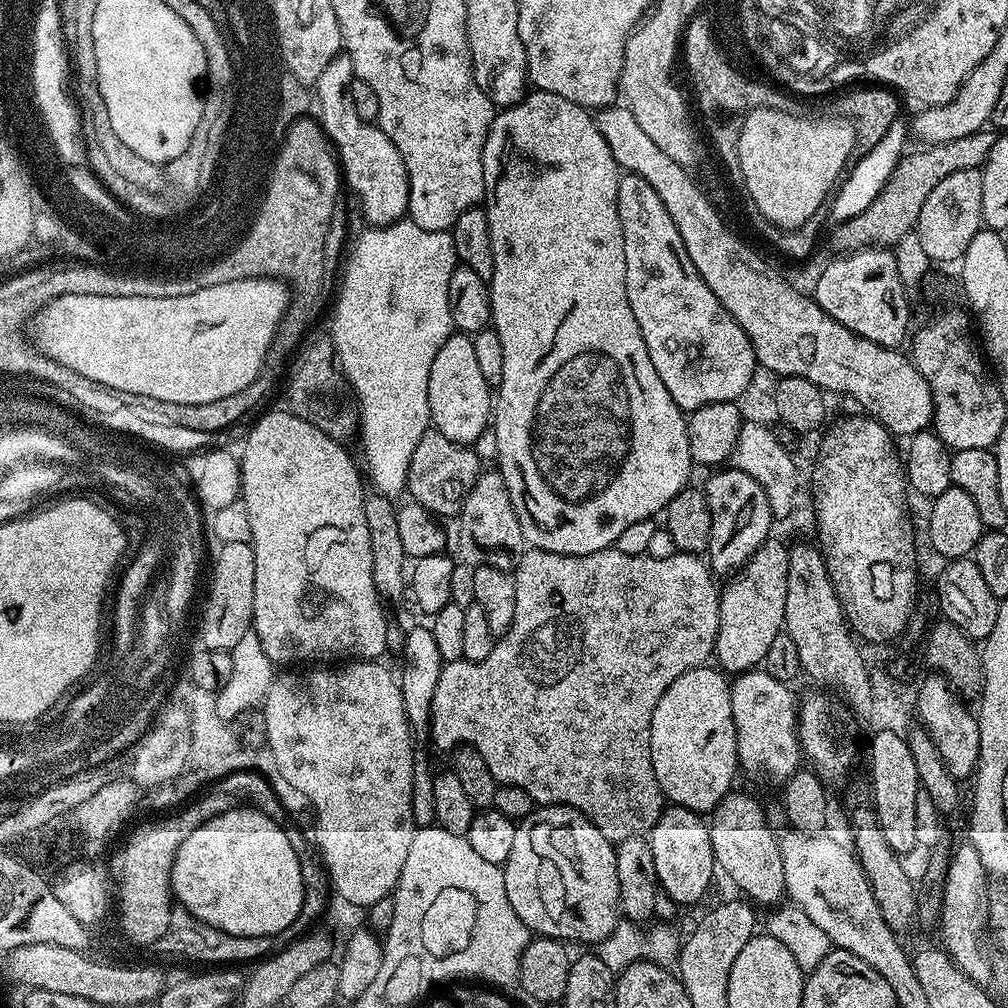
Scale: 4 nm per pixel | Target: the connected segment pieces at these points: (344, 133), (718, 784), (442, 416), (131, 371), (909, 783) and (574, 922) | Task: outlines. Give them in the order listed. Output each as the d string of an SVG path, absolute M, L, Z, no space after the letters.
M347 54L336 56L326 65L326 70L322 70L314 85L316 100L320 103L318 121L338 157L343 183L347 187L349 184L353 194L360 199L360 208L368 219L367 223L372 226L393 224L396 220L405 219L408 211L410 182L406 162L402 162L398 146L386 138L380 127L358 118L352 93L355 75L354 62Z
M712 666L695 668L682 674L682 678L674 678L674 682L666 686L666 694L658 698L658 706L654 706L654 718L650 722L650 762L665 801L677 808L708 814L718 806L718 802L722 802L724 796L733 791L732 779L738 773L736 727L732 717L730 680L723 671Z
M471 335L448 336L438 354L434 354L434 366L430 366L428 383L428 405L431 427L446 434L452 444L475 445L477 438L489 431L494 416L494 392L486 378L482 378L482 369L474 359Z
M259 276L249 280L235 280L211 285L209 289L200 289L197 292L188 290L183 294L155 294L153 296L99 296L98 294L68 294L58 296L48 301L34 317L36 324L35 347L43 352L50 360L56 361L61 369L69 368L73 377L81 376L90 378L107 388L119 392L129 392L135 396L143 396L145 401L160 401L162 403L174 402L175 404L205 404L215 402L220 398L230 398L247 388L259 378L265 367L265 360L271 350L272 339L279 330L279 324L285 317L290 301L290 288L285 281L279 278Z
M884 728L872 736L872 745L868 748L868 772L872 775L871 807L876 809L878 826L882 830L882 838L886 838L886 846L897 854L917 851L914 838L914 810L918 807L918 794L922 791L918 778L918 766L914 766L914 754L910 754L910 746L903 735L899 736L892 728Z
M546 804L537 807L525 819L516 824L516 833L514 834L514 847L510 849L510 858L503 864L504 881L506 882L506 898L510 898L510 906L514 906L514 914L518 914L518 918L522 918L522 922L537 937L551 938L561 942L569 942L573 940L576 944L592 944L599 946L601 942L612 931L616 929L618 921L621 919L621 907L619 898L618 873L615 870L616 849L613 841L608 840L598 830L598 826L594 826L588 817L584 816L578 810L574 810L565 804Z

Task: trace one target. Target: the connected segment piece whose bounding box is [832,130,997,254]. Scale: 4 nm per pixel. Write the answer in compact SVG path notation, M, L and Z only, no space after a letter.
M981 130L974 134L966 134L966 138L954 138L950 142L941 144L930 144L921 147L921 152L909 151L900 157L897 165L894 166L893 173L890 174L889 180L882 186L881 192L877 195L866 210L862 210L856 217L837 223L832 229L832 248L833 253L847 254L850 252L860 252L863 248L886 248L891 249L893 245L899 242L899 239L907 232L913 231L918 222L918 214L925 204L926 198L930 198L930 190L942 182L942 178L954 174L954 170L974 170L983 168L986 158L990 154L990 146L994 146L997 133L992 130Z

